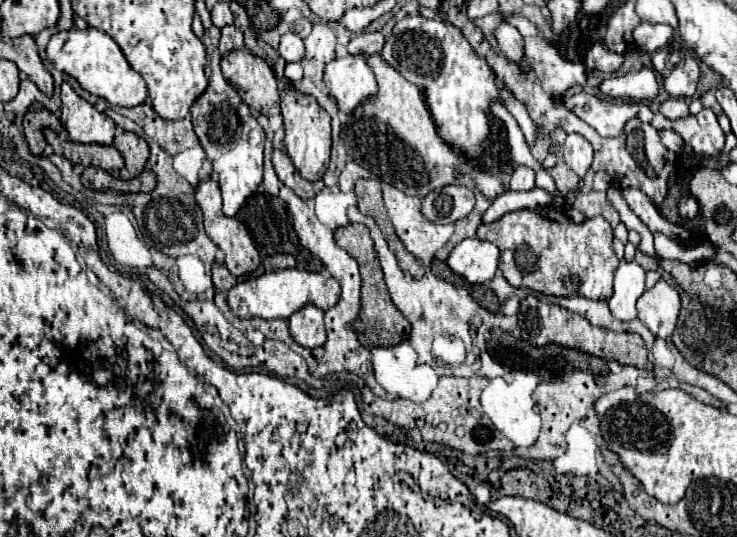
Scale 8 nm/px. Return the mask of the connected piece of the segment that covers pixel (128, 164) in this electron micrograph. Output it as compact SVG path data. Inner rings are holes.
M119 132L113 140L113 146L121 152L125 158L125 168L121 178L135 178L143 172L147 158L149 158L149 146L143 138L139 138L133 132Z

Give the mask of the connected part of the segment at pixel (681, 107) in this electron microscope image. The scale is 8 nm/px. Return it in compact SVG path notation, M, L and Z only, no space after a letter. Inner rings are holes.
M669 98L661 104L659 110L667 120L677 120L677 118L685 118L689 116L689 104L683 98Z

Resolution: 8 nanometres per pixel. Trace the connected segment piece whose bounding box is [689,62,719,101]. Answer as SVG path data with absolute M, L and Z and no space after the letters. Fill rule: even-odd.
M701 62L701 78L699 78L694 96L689 98L689 100L691 101L693 98L699 99L699 96L702 96L703 92L707 92L709 88L715 88L717 86L717 80L719 80L719 76L707 64Z

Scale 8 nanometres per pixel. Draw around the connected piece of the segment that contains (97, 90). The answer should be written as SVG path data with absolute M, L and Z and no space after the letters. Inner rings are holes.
M71 28L57 32L49 38L45 52L57 70L73 76L83 90L101 96L111 104L131 108L143 104L147 98L147 86L143 78L127 64L121 48L105 32L99 32L95 28Z

